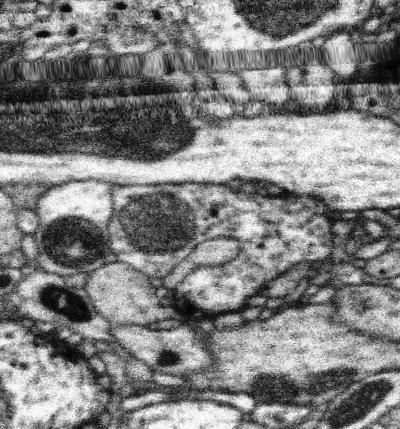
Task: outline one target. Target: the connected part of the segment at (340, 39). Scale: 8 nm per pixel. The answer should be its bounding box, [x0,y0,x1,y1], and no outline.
[321,31,359,85]

